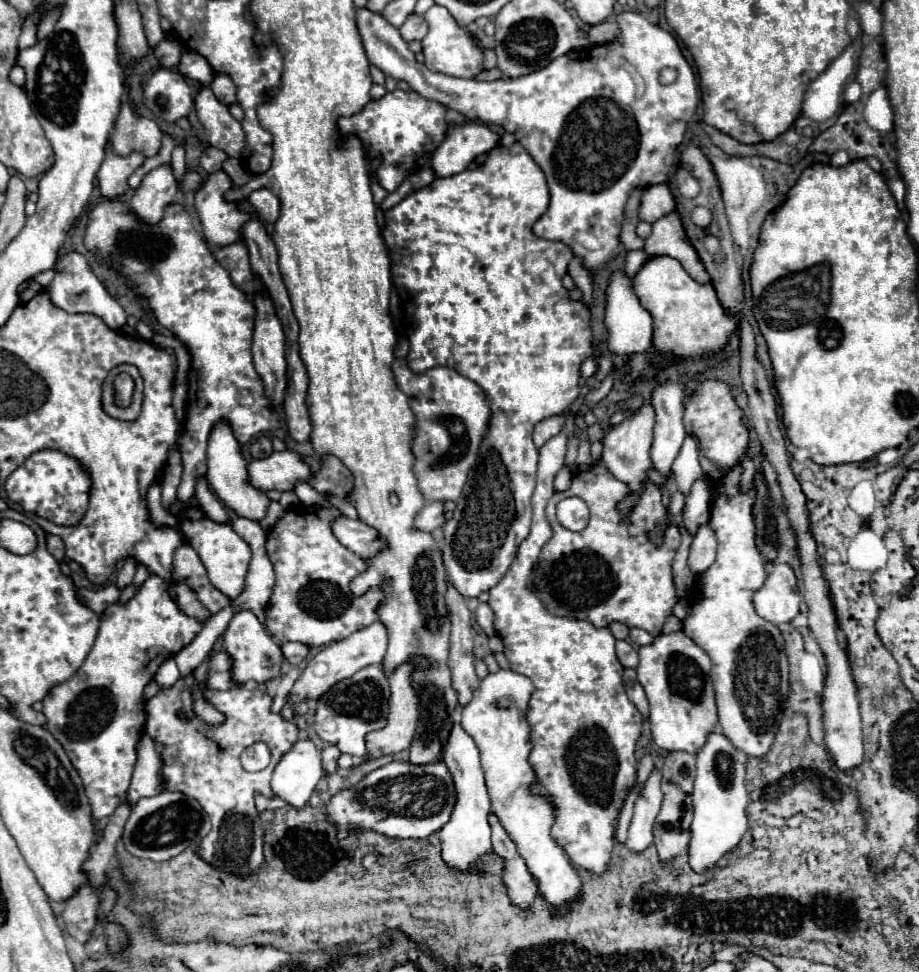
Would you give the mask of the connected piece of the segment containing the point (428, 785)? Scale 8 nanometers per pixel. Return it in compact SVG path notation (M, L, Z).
M389 762L367 774L355 788L341 790L327 804L327 816L339 826L339 838L347 838L355 828L367 828L391 838L427 838L441 830L457 802L451 772L443 762L413 766Z

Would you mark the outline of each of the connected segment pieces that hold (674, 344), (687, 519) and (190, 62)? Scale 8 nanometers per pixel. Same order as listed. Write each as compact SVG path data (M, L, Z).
M669 256L647 260L633 280L633 290L641 300L641 306L653 316L653 346L657 350L699 358L723 348L739 326L737 320L725 314L715 288L711 284L697 284L683 266Z
M697 480L685 498L683 522L691 534L697 532L701 524L705 524L711 516L711 492L703 480Z
M185 50L183 52L181 62L179 62L179 72L185 78L197 80L197 82L201 82L205 86L209 86L211 80L213 80L213 76L215 76L215 72L207 64L207 60L203 56L199 56L197 52L191 52L191 50Z

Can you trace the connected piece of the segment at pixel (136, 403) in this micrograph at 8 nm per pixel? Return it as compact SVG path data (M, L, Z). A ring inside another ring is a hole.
M119 366L117 370L109 372L109 376L107 376L105 384L103 384L103 408L105 408L105 412L109 416L119 418L119 420L135 420L139 416L139 412L141 412L141 400L143 400L143 378L141 378L139 370L129 370L129 366ZM119 372L127 372L133 378L133 382L135 382L133 402L127 408L119 408L113 402L113 380L115 380L115 376Z

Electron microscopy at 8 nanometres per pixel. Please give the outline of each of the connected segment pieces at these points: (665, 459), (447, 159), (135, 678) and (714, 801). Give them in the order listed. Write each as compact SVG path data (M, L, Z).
M671 380L657 384L651 394L651 406L655 410L655 438L651 446L651 460L655 464L655 470L673 478L671 464L677 458L687 436L683 428L683 386Z
M465 122L463 126L449 126L447 138L445 142L431 154L431 168L435 172L437 178L445 178L445 176L453 176L463 172L469 162L473 162L479 154L489 152L491 148L495 148L499 144L499 136L489 130L485 124L475 124L475 122Z
M149 576L141 590L127 602L127 604L111 604L101 614L101 628L97 632L95 644L85 658L83 666L77 674L57 684L43 700L43 714L47 716L47 730L53 732L53 738L65 748L71 764L79 772L85 794L89 796L91 816L95 820L107 818L117 808L119 800L127 794L133 766L135 766L135 748L145 728L145 702L143 702L143 688L153 680L157 668L177 654L185 644L189 644L203 628L203 624L195 618L189 618L179 612L177 604L169 596L171 582L161 580L159 576Z
M713 732L707 744L697 752L697 778L693 788L693 822L689 828L689 866L693 872L711 872L745 836L749 828L745 788L747 756L739 752L723 734Z

